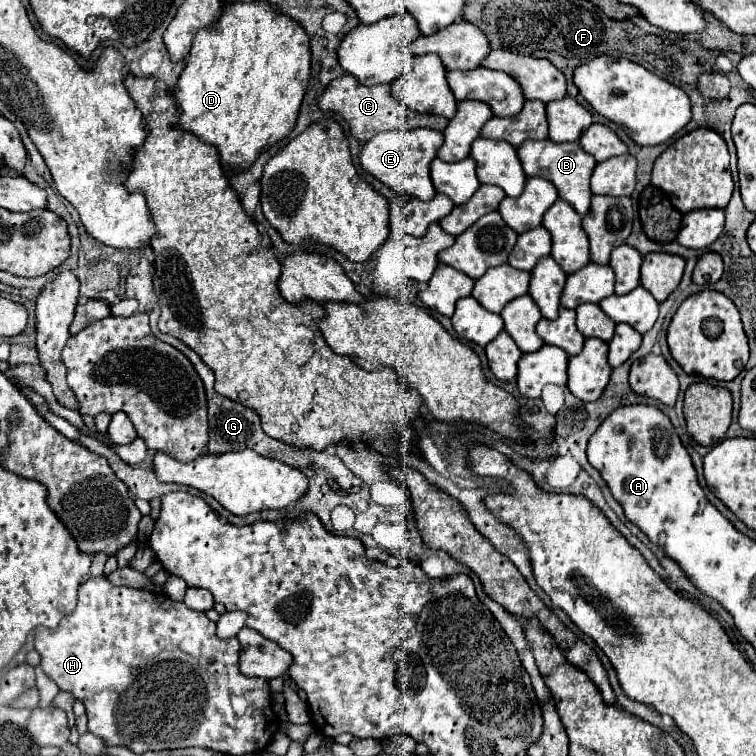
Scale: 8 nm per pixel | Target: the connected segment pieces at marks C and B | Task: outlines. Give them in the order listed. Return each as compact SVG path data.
M345 74L341 78L335 78L329 82L325 92L319 96L319 108L325 112L337 112L345 118L349 124L349 132L359 142L367 142L371 136L385 132L385 130L411 130L411 128L431 128L431 130L443 130L447 126L447 118L435 116L435 114L419 114L401 104L393 98L389 84L379 86L363 86L359 80L355 80L351 74Z
M527 140L527 144L521 144L517 148L517 156L519 156L527 176L541 176L541 178L553 182L561 200L569 202L581 216L585 216L589 212L589 204L591 204L589 178L591 178L597 162L587 152L583 152L583 148L579 148L577 142L557 144L553 140Z

